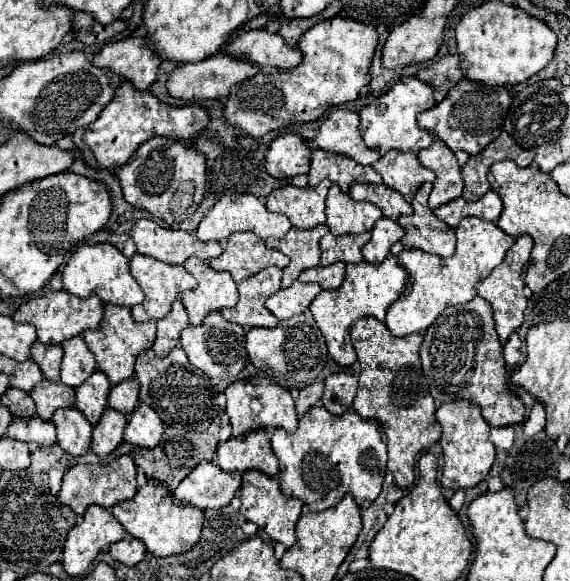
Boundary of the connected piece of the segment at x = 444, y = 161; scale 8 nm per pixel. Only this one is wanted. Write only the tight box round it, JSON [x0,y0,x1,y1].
[417,140,463,210]

